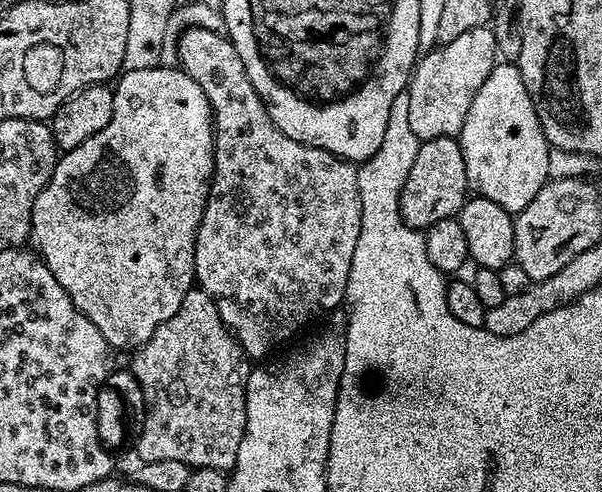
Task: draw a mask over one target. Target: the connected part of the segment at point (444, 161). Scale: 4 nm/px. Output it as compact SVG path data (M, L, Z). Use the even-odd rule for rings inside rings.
M447 137L424 140L410 167L411 173L407 173L407 181L401 190L401 216L405 224L427 229L435 225L435 221L454 218L470 190L460 142L456 138Z

